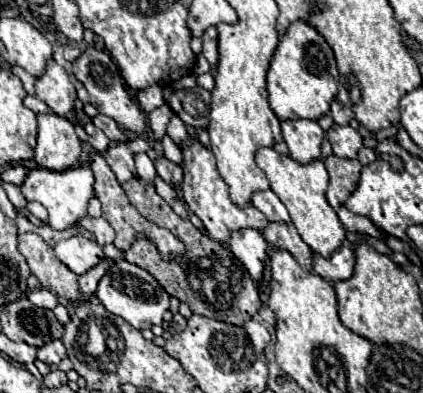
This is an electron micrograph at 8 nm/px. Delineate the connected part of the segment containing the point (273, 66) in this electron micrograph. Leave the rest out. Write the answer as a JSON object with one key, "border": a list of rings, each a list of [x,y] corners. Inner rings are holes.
{"border":[[[296,20],[272,56],[268,70],[268,100],[274,114],[282,120],[292,120],[292,116],[318,120],[330,112],[330,102],[338,92],[338,70],[334,52],[324,40],[324,36],[304,20]]]}

